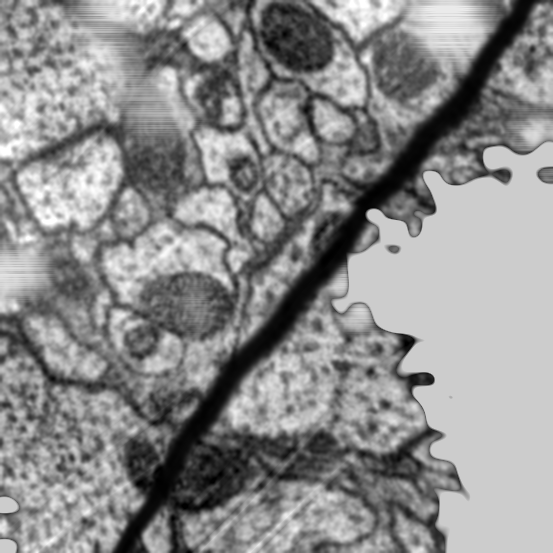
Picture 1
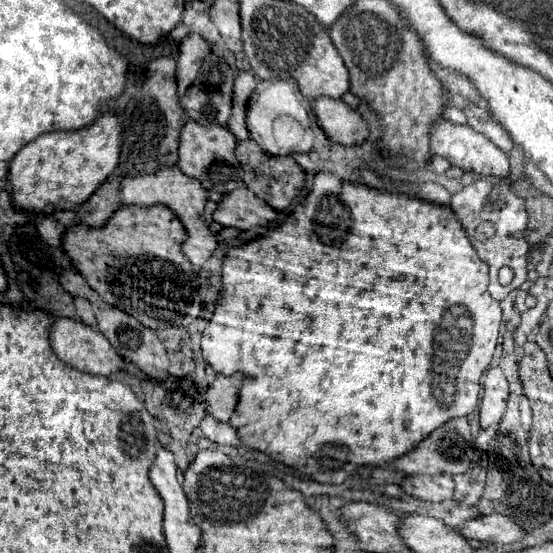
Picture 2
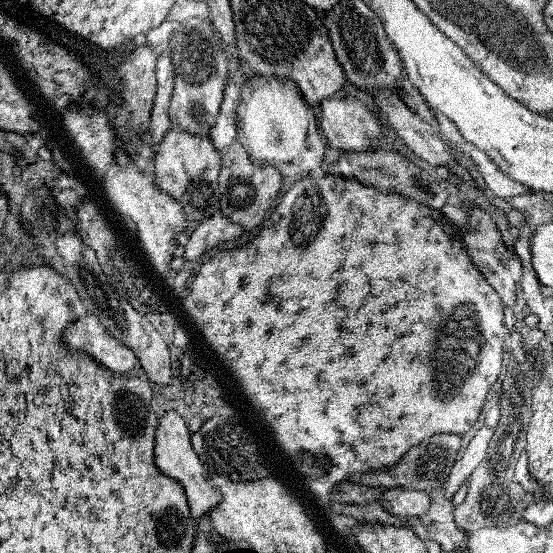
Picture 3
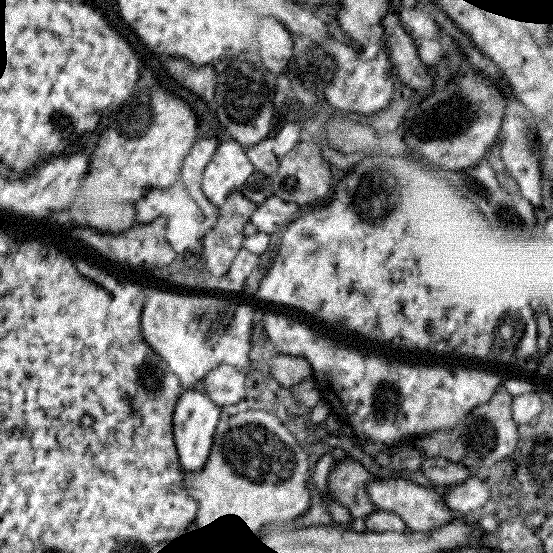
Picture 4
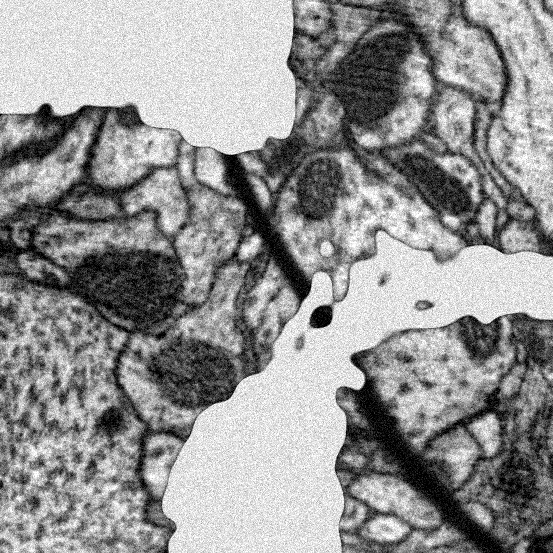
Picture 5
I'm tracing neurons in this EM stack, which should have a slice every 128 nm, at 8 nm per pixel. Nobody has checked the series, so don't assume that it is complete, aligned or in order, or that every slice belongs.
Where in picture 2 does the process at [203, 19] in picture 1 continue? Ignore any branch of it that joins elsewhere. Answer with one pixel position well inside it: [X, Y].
[194, 49]

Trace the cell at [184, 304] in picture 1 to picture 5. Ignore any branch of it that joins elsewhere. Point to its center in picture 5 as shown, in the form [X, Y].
[125, 275]

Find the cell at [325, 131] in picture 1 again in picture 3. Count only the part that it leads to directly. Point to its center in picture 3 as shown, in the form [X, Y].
[348, 124]

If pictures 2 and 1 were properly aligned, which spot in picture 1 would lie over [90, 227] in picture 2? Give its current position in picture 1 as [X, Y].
[113, 236]

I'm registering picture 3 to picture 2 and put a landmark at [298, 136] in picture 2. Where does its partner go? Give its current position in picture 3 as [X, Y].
[287, 137]

